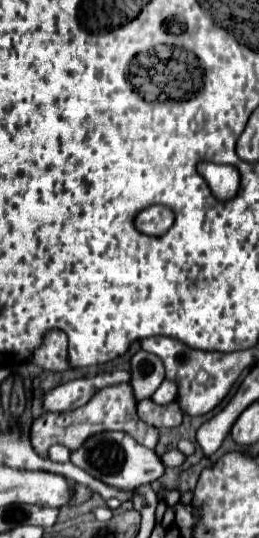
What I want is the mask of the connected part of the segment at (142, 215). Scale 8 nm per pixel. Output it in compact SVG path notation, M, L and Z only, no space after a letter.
M150 205L142 209L134 219L136 229L144 235L164 235L172 227L172 223L174 213L164 205Z

